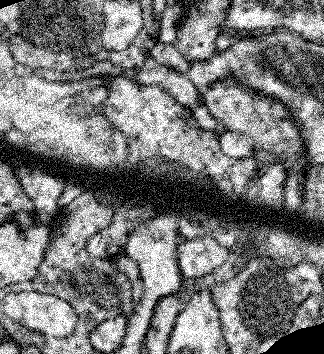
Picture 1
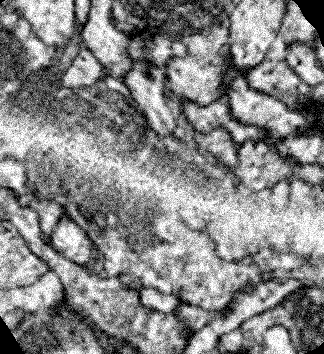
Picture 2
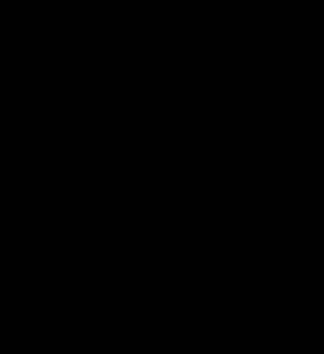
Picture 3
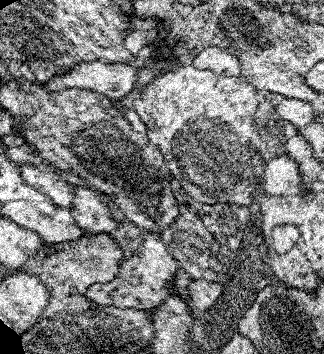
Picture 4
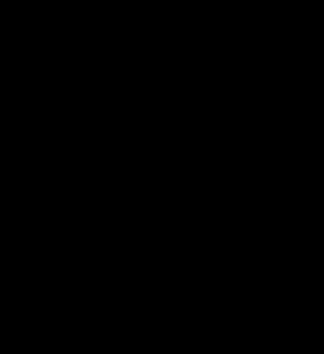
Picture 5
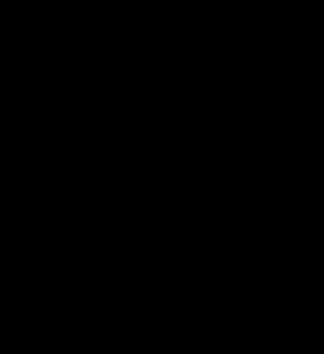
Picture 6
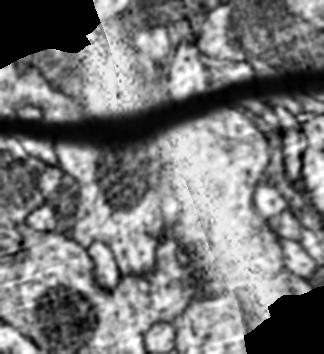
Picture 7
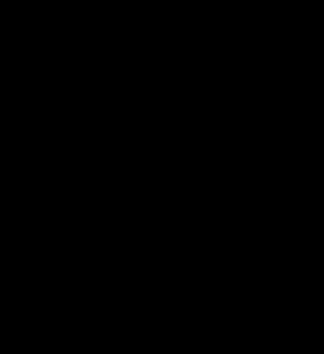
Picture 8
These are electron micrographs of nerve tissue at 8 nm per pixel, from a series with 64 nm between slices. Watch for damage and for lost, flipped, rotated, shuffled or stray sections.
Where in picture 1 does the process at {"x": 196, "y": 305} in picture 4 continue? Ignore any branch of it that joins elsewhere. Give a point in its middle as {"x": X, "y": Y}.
{"x": 205, "y": 257}

